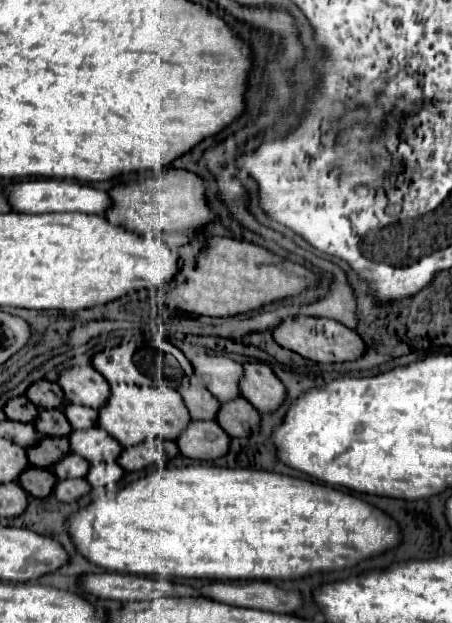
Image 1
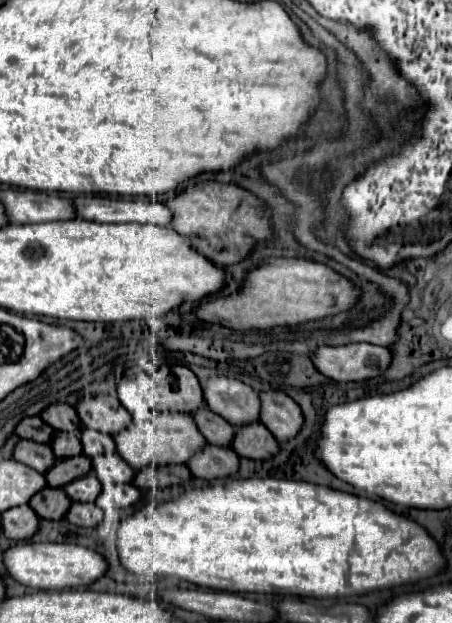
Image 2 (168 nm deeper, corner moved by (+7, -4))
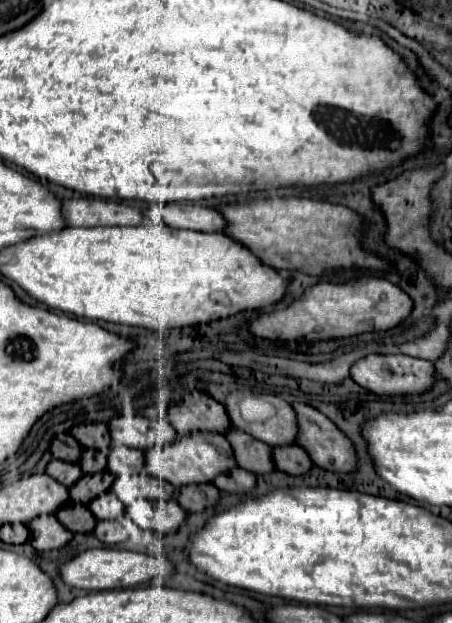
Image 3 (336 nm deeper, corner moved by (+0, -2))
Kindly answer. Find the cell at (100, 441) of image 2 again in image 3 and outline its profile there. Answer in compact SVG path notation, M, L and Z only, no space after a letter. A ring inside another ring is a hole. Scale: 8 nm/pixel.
M113 446L109 454L109 472L113 476L121 474L143 474L145 472L145 456L141 450L131 450L125 446Z

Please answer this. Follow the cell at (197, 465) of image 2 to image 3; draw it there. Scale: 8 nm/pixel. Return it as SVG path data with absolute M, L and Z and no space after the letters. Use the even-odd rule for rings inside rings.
M235 468L227 474L219 474L213 482L219 490L233 492L233 494L247 494L255 488L255 476L243 468Z

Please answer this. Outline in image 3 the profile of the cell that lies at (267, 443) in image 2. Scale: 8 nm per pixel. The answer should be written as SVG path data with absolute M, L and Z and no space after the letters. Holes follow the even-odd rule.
M301 446L273 448L273 460L275 460L277 470L293 474L293 476L307 474L313 468L313 460L309 458L309 454Z

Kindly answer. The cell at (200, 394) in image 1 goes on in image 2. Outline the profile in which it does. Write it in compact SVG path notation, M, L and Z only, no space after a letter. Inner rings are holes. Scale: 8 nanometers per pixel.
M206 404L196 408L192 412L192 418L198 426L198 430L202 430L202 436L210 442L210 444L218 444L218 446L230 446L230 440L234 436L234 426L228 424L222 416L214 414Z

